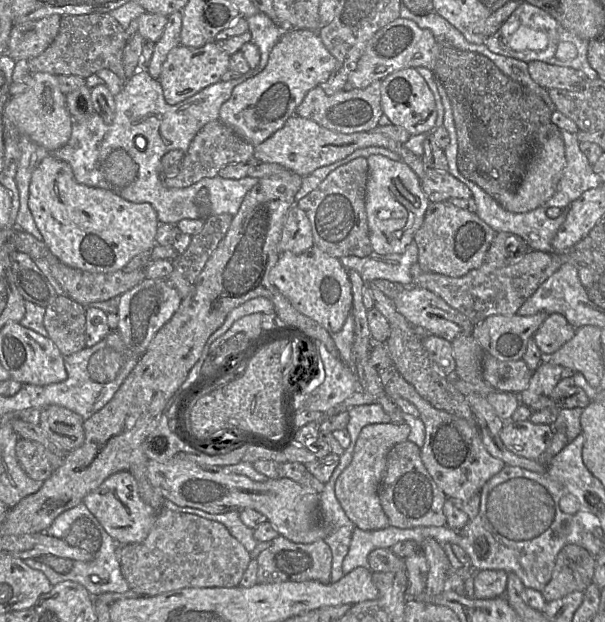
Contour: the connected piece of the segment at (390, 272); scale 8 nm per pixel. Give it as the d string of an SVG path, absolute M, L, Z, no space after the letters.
M412 241L401 254L379 255L372 251L366 257L345 256L339 260L347 270L356 271L365 284L383 279L410 287L410 268L418 260L418 249Z

